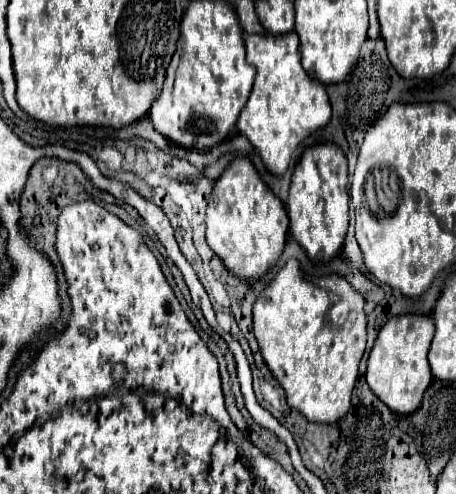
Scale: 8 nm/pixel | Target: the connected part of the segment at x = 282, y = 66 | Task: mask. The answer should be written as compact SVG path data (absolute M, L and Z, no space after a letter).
M296 32L280 34L280 36L272 36L272 34L246 36L246 62L256 68L256 78L254 78L254 88L252 88L250 100L240 114L238 132L244 134L252 142L252 146L260 152L260 158L262 158L266 170L274 176L282 176L286 172L290 156L298 148L298 144L330 122L332 108L330 108L330 102L328 102L328 94L326 94L326 88L320 82L316 82L302 68Z

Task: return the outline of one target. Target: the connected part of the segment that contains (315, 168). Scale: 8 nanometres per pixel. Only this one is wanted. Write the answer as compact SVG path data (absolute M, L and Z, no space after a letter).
M334 144L306 148L292 174L288 218L294 240L306 250L312 262L330 262L342 250L350 220L348 204L348 162L342 150Z

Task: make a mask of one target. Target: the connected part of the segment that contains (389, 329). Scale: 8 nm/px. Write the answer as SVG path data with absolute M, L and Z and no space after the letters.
M402 314L390 318L378 332L376 344L370 352L366 382L372 392L396 414L412 414L418 410L426 388L432 382L428 366L428 348L434 336L434 320L430 316Z

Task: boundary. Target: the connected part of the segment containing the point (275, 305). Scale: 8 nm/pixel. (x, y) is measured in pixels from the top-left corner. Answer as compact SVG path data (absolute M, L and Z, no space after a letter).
M288 260L254 302L254 336L270 374L286 390L292 408L300 410L308 420L324 424L334 424L346 416L358 378L358 364L366 348L366 314L362 294L344 278L336 274L312 278L300 270L298 260Z

